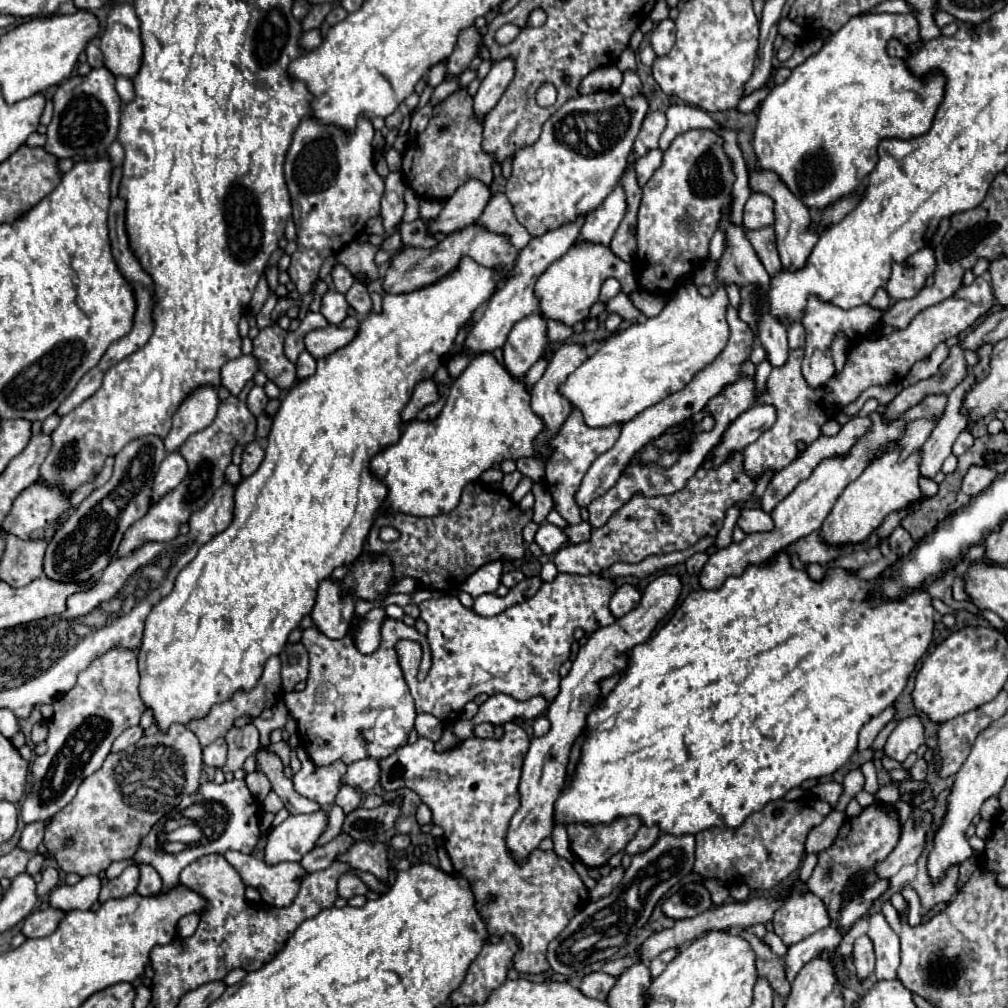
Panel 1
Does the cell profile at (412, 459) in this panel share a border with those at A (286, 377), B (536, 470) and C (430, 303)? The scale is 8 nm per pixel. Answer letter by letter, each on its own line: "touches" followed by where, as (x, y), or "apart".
A: apart
B: touches (525, 457)
C: touches (379, 452)

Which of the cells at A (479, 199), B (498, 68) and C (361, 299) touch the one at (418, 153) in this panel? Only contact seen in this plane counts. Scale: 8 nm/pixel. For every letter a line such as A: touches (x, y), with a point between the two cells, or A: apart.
A: touches (464, 182)
B: touches (475, 111)
C: apart

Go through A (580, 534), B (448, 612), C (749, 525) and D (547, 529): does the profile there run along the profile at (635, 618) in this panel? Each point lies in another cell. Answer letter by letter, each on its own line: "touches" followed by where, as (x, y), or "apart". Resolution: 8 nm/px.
A: apart
B: touches (602, 626)
C: apart
D: apart

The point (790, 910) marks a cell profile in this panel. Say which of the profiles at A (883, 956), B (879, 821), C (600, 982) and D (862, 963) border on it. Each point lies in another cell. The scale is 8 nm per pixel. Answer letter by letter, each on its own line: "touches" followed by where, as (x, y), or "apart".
A: apart
B: touches (821, 902)
C: apart
D: apart

